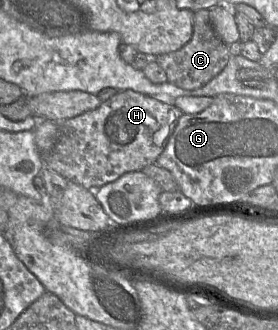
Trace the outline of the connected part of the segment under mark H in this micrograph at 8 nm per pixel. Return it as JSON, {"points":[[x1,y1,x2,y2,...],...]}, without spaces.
{"points":[[133,90,119,91,97,109,59,123,57,142,52,151,43,156,44,167,68,181,94,191,128,172,141,171,156,162,183,115,182,111,173,105,173,101,166,94,149,96]]}

